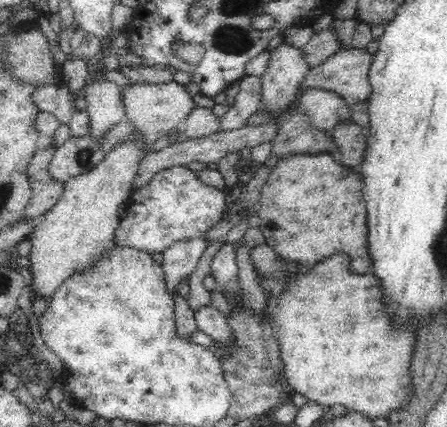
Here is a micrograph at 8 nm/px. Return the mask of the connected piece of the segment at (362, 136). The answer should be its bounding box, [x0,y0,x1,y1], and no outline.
[331,123,367,166]

